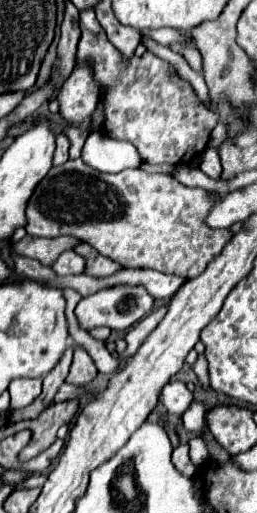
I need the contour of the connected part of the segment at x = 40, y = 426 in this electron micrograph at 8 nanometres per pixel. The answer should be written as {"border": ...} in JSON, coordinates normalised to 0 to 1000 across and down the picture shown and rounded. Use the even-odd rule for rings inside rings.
{"border":[[[257,780],[257,784],[233,784],[233,788],[187,791],[148,815],[132,815],[125,819],[125,858],[78,881],[70,901],[93,904],[117,893],[171,881],[218,858],[226,834],[241,827],[272,827],[280,815],[296,811],[296,803],[304,803],[304,780]]]}

